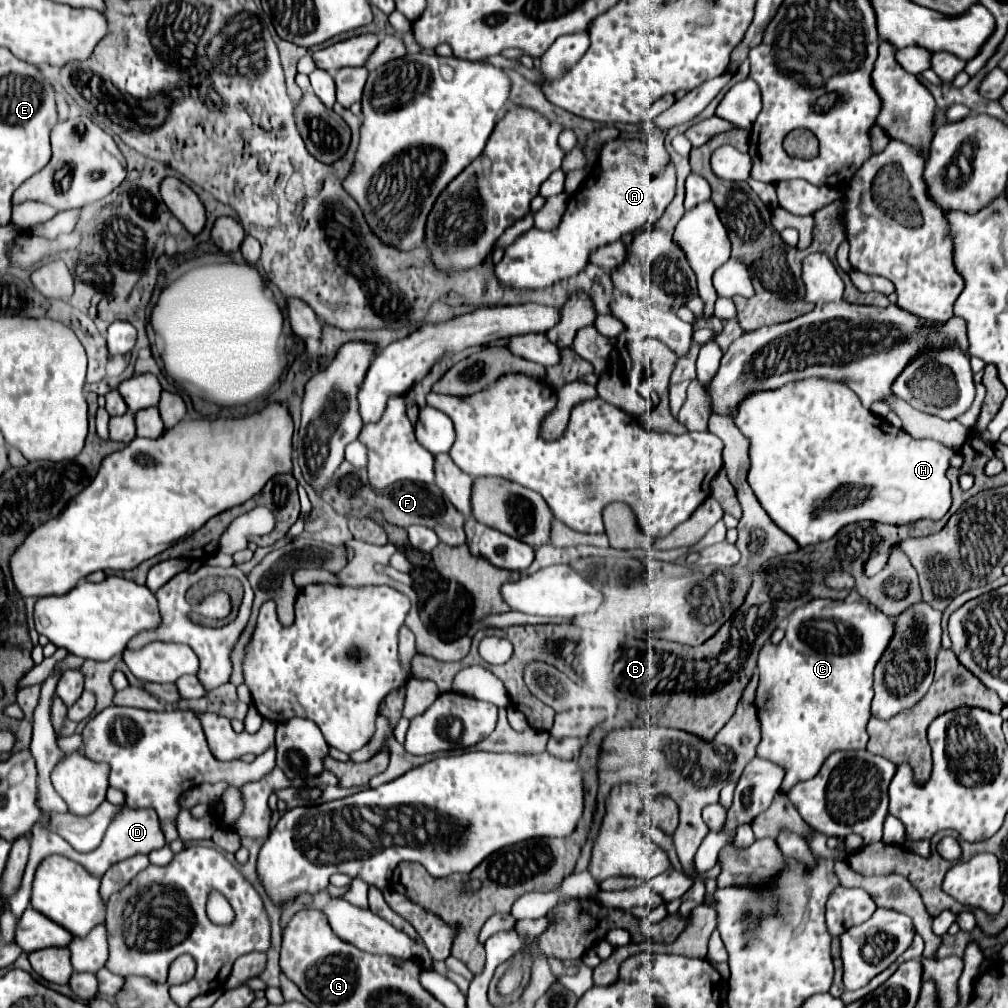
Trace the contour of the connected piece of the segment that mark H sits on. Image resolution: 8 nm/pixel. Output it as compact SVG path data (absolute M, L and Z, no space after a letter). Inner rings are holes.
M807 378L789 382L777 390L751 392L739 402L733 422L749 440L751 468L747 474L747 484L767 516L773 518L773 522L799 546L829 540L851 522L869 520L903 526L919 520L941 520L951 508L951 484L945 472L951 458L959 452L949 450L941 442L915 440L909 436L909 432L889 426L885 418L879 418L871 410L863 408L857 394L853 394L853 390L841 382ZM845 486L869 486L871 494L863 504L849 504L847 496L843 496Z

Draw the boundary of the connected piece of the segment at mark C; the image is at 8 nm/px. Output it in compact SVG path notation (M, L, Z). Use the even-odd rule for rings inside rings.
M849 594L845 600L813 600L787 618L785 638L773 646L765 644L759 654L757 672L757 712L761 720L761 746L757 756L785 770L781 792L787 794L797 782L811 780L821 770L823 762L837 750L865 750L869 708L873 700L873 670L895 636L895 618L885 616L877 606Z

